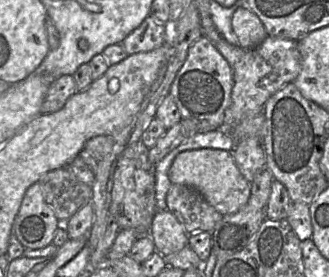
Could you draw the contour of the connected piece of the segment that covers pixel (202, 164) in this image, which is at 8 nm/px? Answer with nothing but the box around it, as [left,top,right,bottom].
[168,148,251,215]

